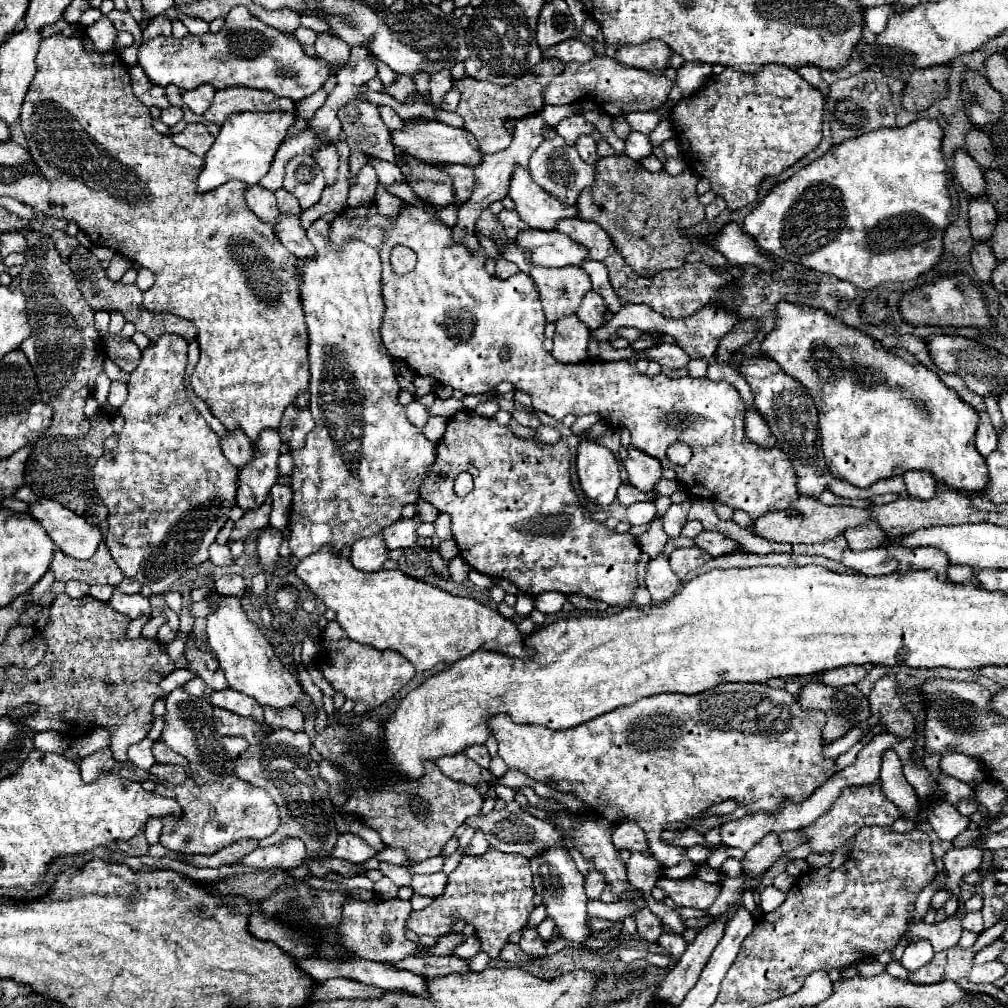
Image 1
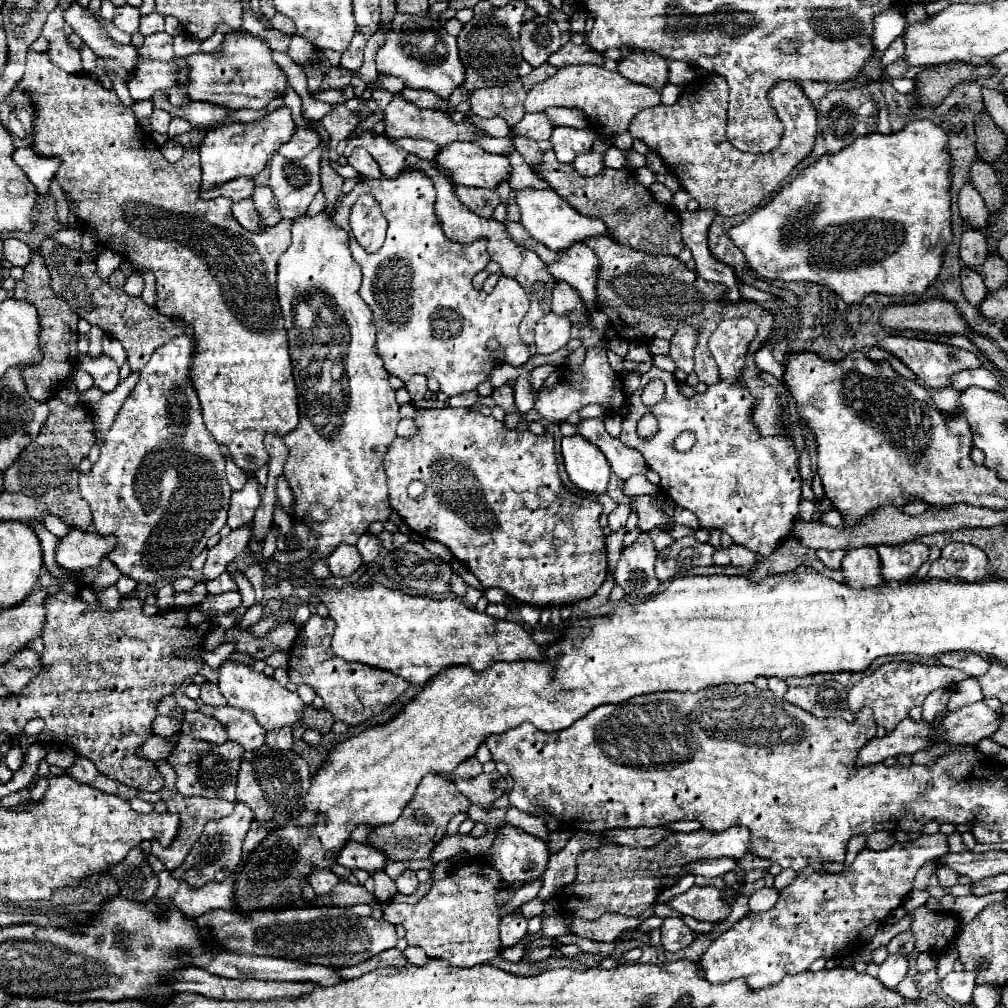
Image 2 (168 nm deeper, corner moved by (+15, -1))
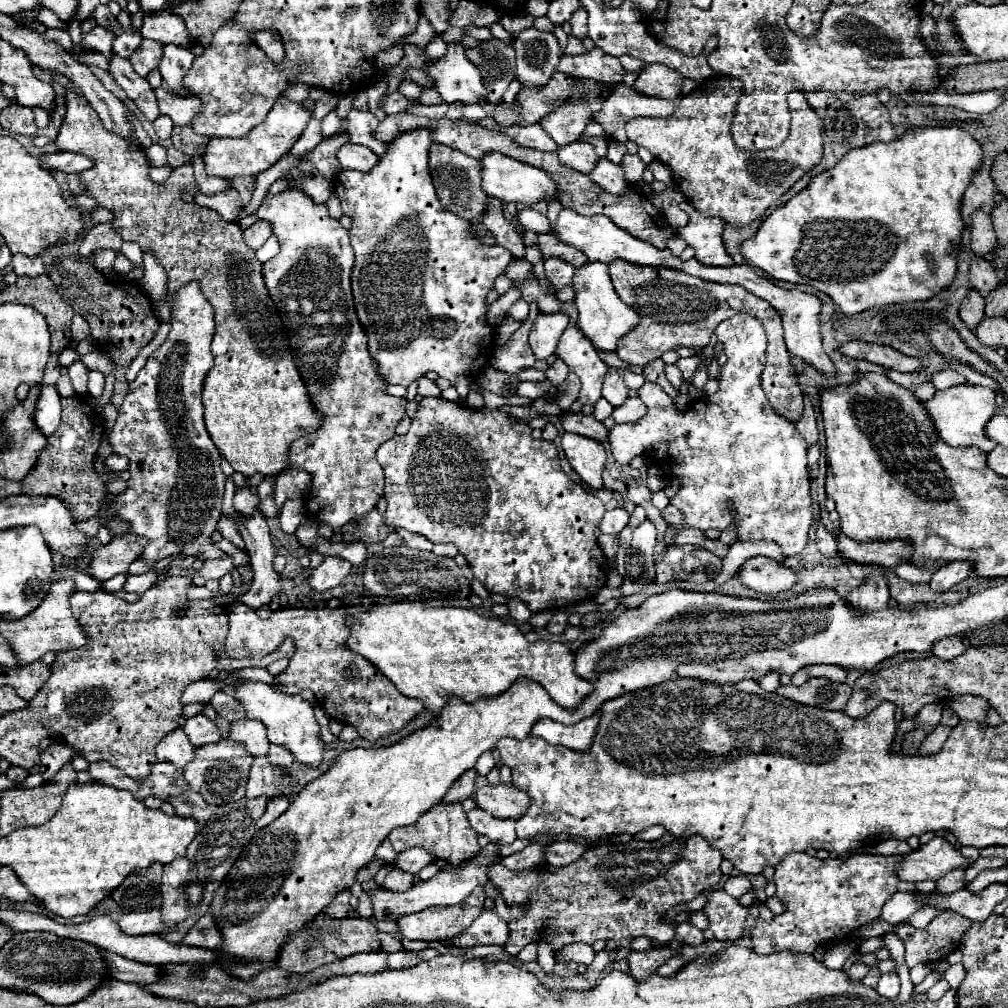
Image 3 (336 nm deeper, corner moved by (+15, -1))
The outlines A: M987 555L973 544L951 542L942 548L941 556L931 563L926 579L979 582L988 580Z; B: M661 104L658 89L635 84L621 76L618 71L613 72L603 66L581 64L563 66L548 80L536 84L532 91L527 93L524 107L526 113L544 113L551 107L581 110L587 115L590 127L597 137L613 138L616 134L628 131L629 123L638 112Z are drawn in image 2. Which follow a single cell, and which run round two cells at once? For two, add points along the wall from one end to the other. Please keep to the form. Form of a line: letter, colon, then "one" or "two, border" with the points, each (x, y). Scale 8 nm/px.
A: one
B: one

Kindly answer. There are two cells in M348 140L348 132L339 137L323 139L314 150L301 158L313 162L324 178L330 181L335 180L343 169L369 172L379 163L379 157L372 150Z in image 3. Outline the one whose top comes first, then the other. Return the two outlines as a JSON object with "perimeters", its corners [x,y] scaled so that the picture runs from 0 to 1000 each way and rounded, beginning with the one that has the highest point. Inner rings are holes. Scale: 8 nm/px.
{"perimeters":[[[[345,131],[336,136],[320,138],[312,149],[309,149],[307,153],[303,153],[299,157],[311,161],[312,165],[320,173],[323,179],[332,179],[335,171],[340,169],[336,158],[334,158],[334,150],[345,139]]],[[[346,140],[334,150],[334,158],[340,168],[356,171],[366,171],[377,159],[366,147]]]]}

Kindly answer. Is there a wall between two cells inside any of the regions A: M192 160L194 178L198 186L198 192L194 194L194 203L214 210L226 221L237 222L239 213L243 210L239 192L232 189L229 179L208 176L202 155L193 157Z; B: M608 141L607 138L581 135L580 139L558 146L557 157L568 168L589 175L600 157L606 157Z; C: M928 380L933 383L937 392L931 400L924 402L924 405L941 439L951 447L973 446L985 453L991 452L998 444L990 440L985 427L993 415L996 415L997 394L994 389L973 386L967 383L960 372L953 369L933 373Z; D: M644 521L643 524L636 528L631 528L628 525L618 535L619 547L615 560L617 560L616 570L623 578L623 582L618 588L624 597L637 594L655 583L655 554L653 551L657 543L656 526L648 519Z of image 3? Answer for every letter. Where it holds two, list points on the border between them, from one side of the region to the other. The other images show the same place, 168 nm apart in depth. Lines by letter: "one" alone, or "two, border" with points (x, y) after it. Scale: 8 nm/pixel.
A: two, border (232, 189), (226, 189), (214, 194), (198, 192)
B: two, border (580, 139), (586, 140), (600, 156)
C: two, border (966, 383), (952, 385), (937, 391)
D: one

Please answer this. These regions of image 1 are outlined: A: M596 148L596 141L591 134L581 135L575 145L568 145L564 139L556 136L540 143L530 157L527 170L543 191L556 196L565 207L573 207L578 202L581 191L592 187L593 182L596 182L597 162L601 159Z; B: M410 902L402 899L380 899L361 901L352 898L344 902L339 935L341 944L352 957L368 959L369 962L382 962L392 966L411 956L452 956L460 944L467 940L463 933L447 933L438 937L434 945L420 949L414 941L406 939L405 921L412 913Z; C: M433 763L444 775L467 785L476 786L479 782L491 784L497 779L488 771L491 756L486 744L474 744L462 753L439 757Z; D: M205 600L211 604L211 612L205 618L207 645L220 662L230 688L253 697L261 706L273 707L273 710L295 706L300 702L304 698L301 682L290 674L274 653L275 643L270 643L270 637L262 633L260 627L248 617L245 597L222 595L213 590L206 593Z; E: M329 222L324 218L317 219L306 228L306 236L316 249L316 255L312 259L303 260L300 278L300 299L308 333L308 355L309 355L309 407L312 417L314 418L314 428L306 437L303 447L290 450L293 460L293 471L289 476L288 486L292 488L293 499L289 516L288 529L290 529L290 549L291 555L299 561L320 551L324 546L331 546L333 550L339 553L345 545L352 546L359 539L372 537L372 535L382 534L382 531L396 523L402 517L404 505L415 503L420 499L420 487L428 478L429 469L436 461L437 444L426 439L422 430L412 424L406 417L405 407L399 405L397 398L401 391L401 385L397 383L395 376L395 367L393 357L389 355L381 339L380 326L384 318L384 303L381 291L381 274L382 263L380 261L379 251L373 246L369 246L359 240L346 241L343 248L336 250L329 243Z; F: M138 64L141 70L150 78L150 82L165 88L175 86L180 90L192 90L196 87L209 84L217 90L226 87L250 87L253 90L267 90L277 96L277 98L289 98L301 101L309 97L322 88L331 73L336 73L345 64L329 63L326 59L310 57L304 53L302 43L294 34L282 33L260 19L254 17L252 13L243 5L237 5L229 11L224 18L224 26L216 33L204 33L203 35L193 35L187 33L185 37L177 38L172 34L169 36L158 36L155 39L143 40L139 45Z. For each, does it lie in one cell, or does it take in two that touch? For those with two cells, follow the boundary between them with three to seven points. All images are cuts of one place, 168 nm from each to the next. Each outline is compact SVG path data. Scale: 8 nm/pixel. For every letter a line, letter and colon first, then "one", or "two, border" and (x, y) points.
A: two, border (575, 145), (577, 153), (586, 162), (596, 164)
B: one
C: two, border (464, 752), (475, 760), (487, 769)
D: one
E: one
F: one

